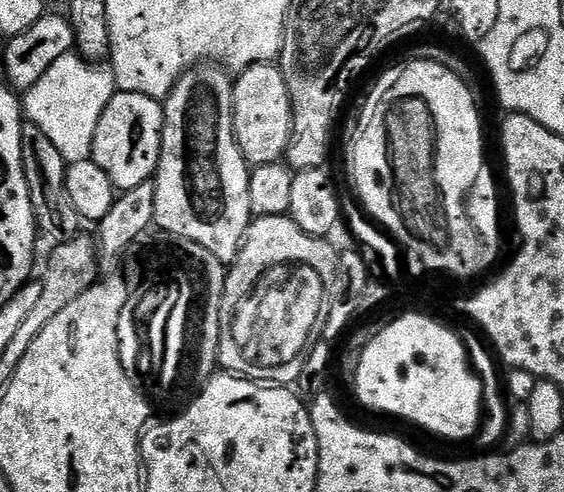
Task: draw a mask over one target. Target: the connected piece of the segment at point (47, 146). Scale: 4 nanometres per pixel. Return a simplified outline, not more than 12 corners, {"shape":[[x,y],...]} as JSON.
{"shape":[[21,126],[27,186],[42,237],[74,240],[83,221],[67,165],[39,126]]}

